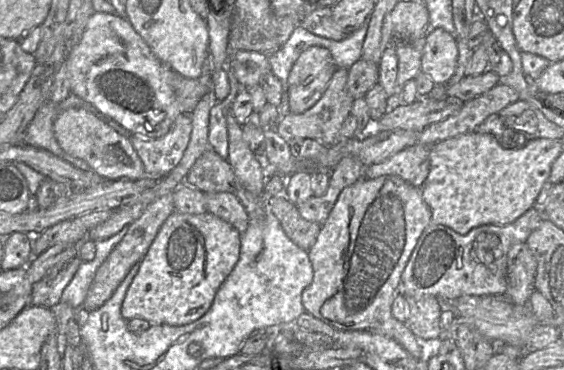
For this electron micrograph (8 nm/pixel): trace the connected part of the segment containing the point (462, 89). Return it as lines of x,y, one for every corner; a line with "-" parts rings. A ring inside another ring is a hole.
488,68
483,74
465,76
447,89
447,97
459,98
466,103
499,84
500,76

